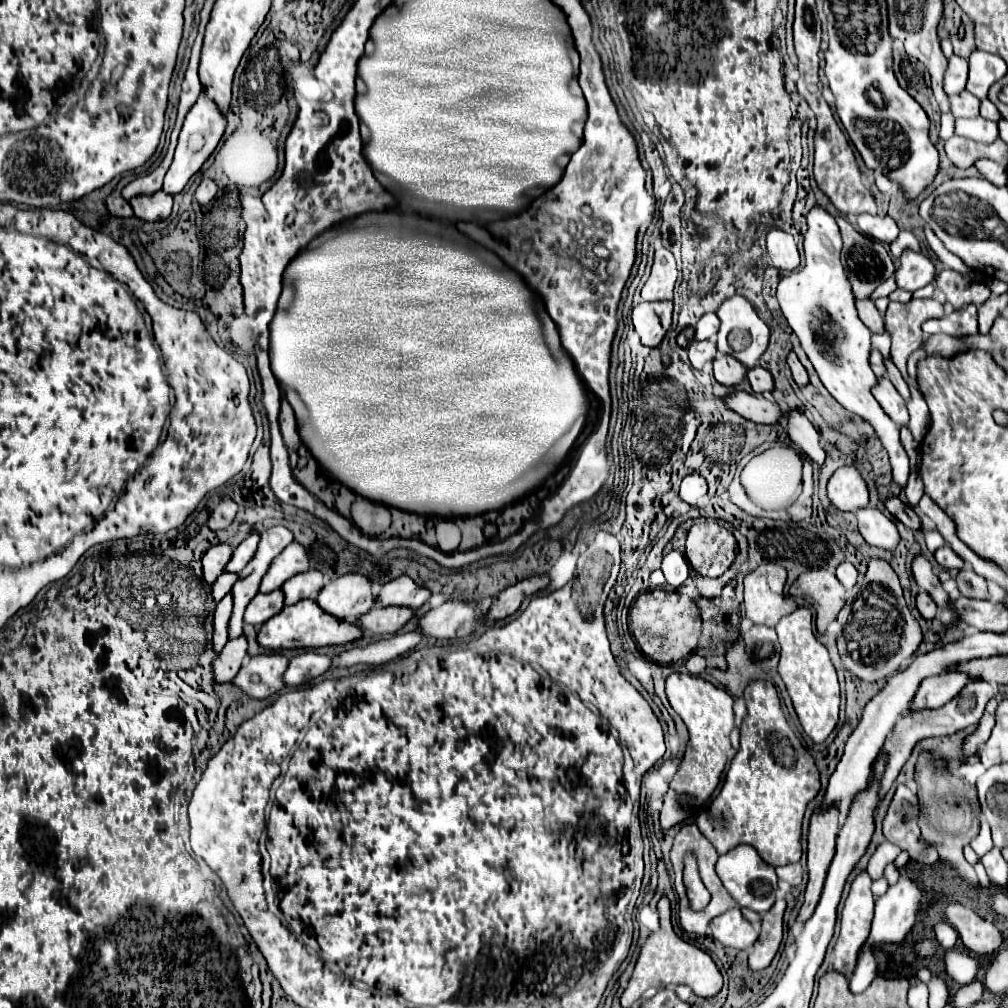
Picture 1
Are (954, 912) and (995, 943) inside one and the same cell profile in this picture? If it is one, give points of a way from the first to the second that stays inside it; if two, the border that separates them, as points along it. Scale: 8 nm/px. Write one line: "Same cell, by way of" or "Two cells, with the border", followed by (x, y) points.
Same cell, by way of (979, 941)

